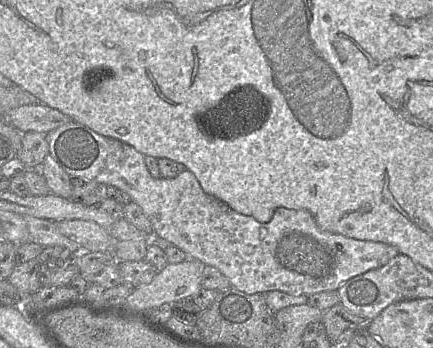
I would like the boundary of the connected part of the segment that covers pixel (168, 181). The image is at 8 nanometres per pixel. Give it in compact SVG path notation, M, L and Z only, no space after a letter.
M70 122L68 124L62 125L48 132L46 134L46 137L49 143L49 154L70 177L78 177L82 179L97 181L106 185L115 186L120 190L126 192L130 196L131 201L134 201L141 207L142 211L151 222L155 235L177 246L179 249L181 249L188 255L188 258L192 258L200 262L202 265L207 264L216 267L217 269L220 270L220 272L223 275L227 277L232 287L237 288L238 290L241 290L247 294L267 293L269 291L278 290L293 296L306 295L308 297L309 295L318 292L335 291L347 280L355 276L358 276L360 274L363 274L369 270L377 269L384 266L389 262L389 260L391 260L400 253L395 246L383 242L359 240L351 237L346 237L342 234L324 231L321 228L319 228L319 226L315 221L314 216L308 210L305 209L294 210L284 207L277 208L273 214L272 219L269 222L266 223L258 222L253 217L238 213L235 210L233 210L230 206L228 206L226 203L205 193L195 175L188 169L181 172L175 178L164 178L164 177L154 178L146 167L144 161L145 155L137 151L131 145L125 144L113 138L100 135L94 132L89 127L78 122Z

